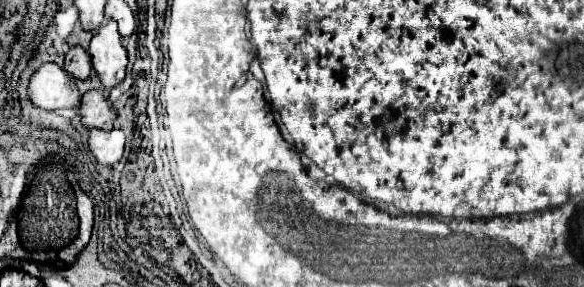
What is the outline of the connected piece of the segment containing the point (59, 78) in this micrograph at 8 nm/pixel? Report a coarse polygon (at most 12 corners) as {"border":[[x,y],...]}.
{"border":[[48,62],[30,76],[28,100],[44,110],[78,108],[70,74]]}

